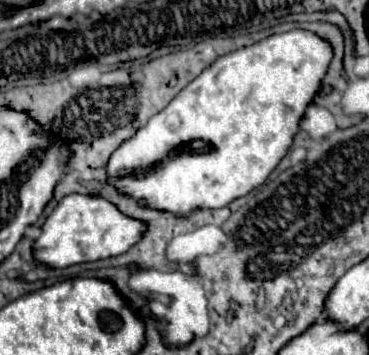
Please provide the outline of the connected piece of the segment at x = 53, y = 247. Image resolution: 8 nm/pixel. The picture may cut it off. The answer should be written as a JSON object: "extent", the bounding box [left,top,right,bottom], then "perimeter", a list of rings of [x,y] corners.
{"extent":[32,195,146,269],"perimeter":[[[66,195],[46,217],[40,237],[32,245],[34,261],[52,269],[64,269],[76,263],[90,263],[120,255],[138,243],[146,227],[142,221],[122,215],[112,203],[102,197]]]}

